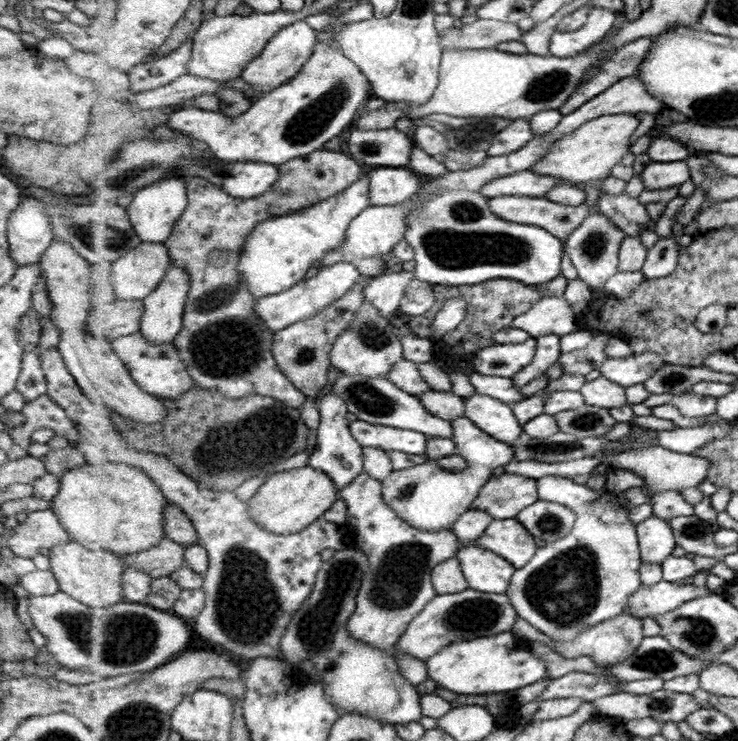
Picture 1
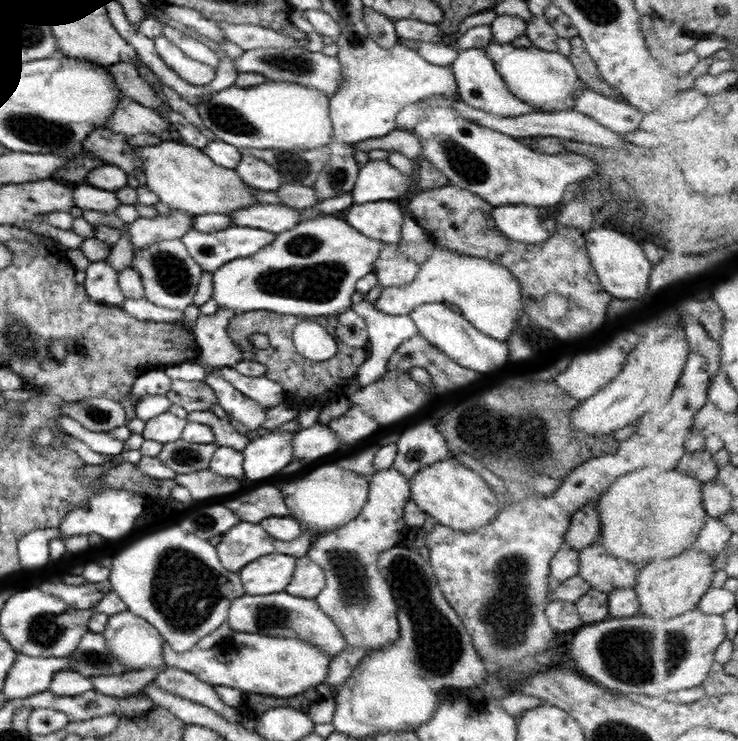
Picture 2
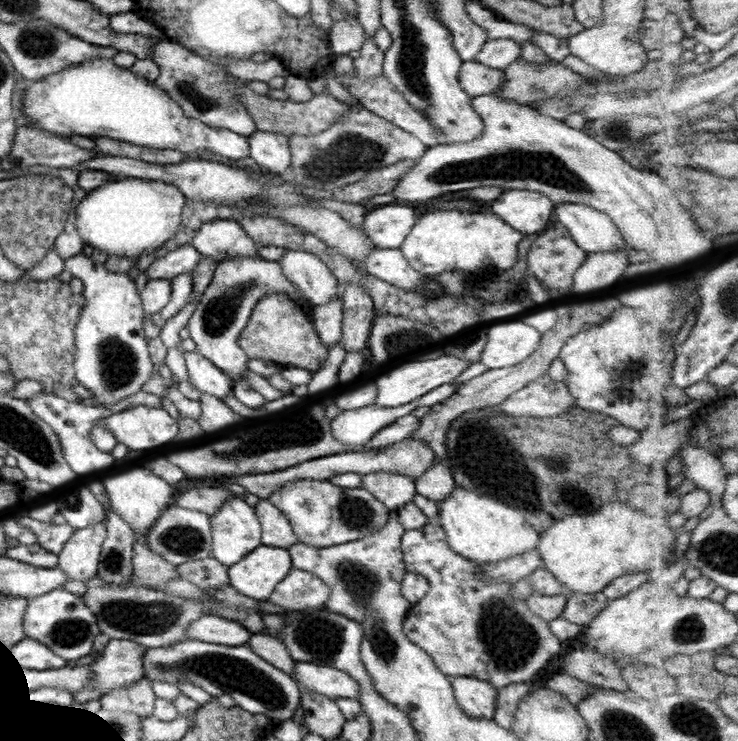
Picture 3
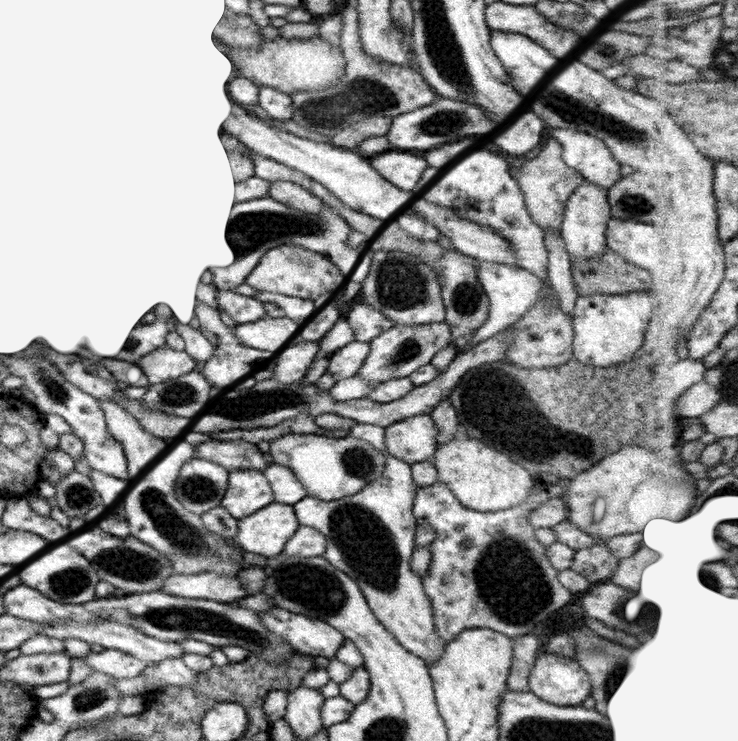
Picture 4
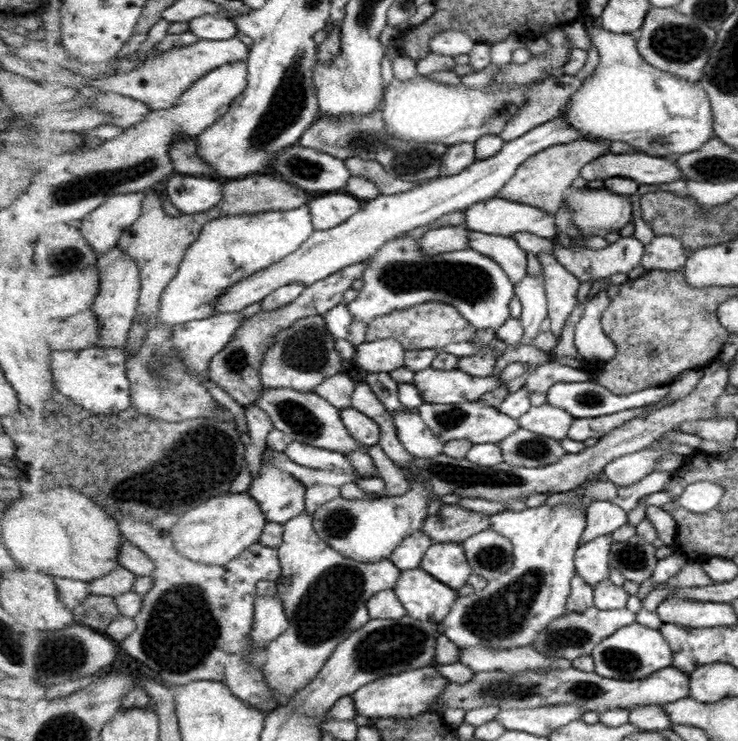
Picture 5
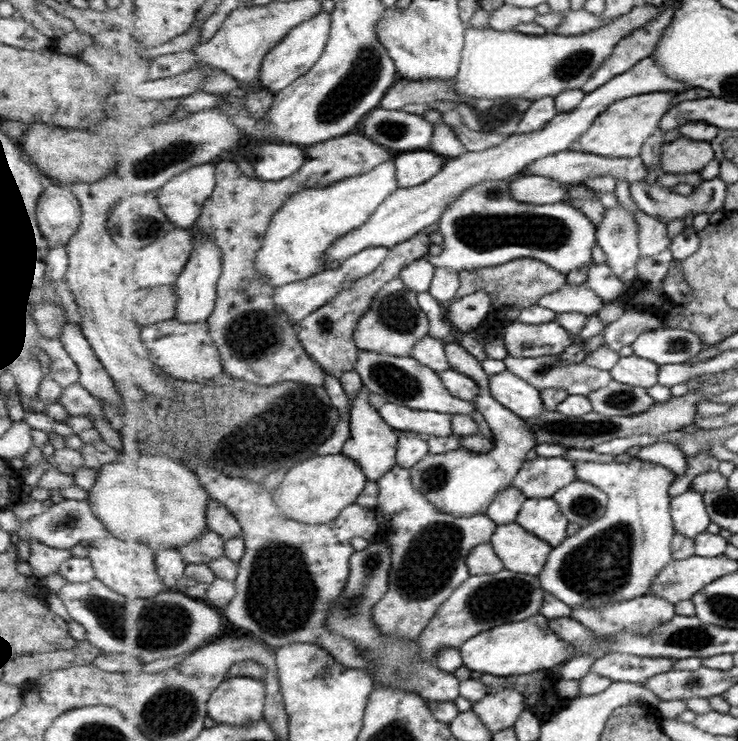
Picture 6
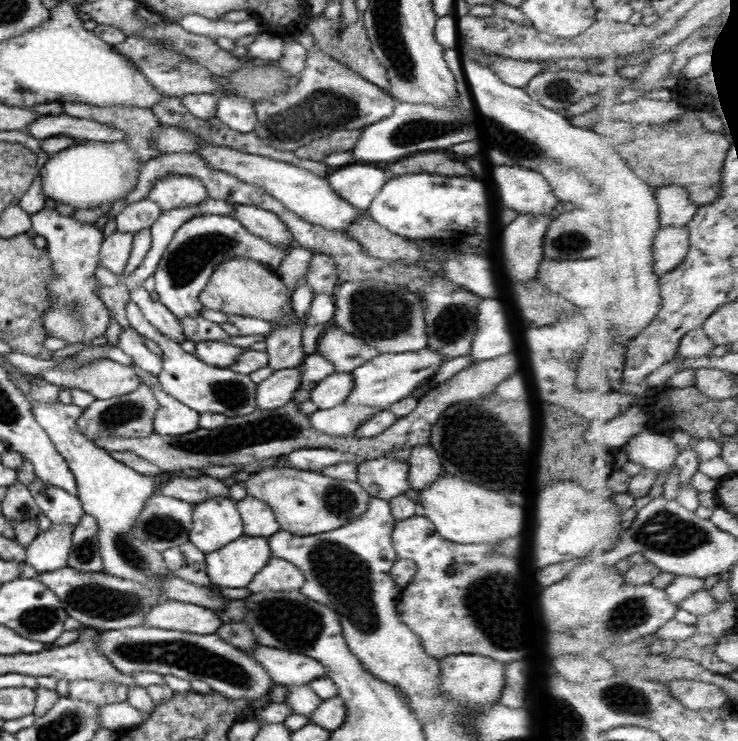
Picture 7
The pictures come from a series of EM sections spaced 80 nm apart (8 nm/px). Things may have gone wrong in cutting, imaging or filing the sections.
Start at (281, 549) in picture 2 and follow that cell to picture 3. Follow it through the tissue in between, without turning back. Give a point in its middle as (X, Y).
(235, 531)

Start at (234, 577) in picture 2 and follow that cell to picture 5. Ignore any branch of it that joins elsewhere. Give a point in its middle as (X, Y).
(511, 611)

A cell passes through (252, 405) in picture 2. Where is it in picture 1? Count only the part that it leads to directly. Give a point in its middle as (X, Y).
(547, 353)

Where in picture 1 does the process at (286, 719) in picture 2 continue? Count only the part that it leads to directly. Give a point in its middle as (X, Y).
(473, 724)

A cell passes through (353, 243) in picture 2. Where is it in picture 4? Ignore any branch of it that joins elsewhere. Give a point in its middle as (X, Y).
(243, 233)

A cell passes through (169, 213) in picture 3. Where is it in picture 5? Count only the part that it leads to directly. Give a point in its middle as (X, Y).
(599, 213)

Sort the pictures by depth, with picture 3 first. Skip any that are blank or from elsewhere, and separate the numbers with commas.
3, 7, 4, 5, 6, 1, 2

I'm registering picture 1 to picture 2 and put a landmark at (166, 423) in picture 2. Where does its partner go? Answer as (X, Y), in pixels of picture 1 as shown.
(601, 389)

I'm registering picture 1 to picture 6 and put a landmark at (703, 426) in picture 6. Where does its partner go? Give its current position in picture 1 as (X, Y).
(672, 448)

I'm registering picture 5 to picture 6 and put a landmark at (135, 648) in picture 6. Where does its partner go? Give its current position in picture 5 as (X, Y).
(32, 676)

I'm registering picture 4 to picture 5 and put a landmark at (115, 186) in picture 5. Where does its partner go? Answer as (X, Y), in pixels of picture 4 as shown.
(591, 128)

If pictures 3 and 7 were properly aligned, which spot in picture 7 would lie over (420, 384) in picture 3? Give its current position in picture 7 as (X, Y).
(406, 376)

